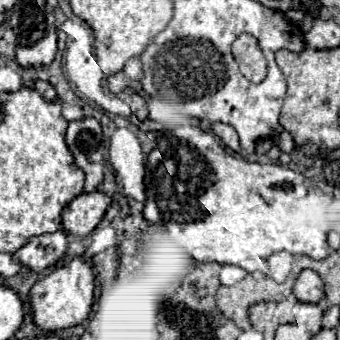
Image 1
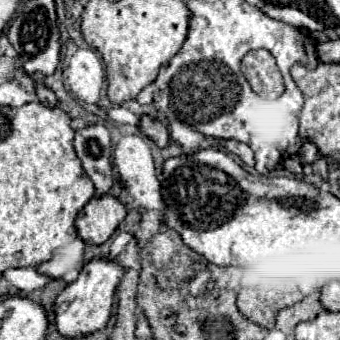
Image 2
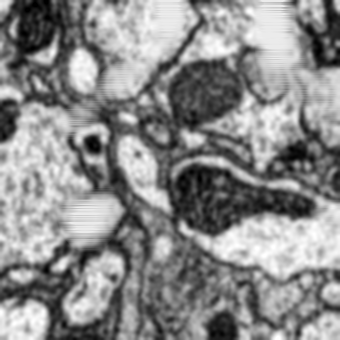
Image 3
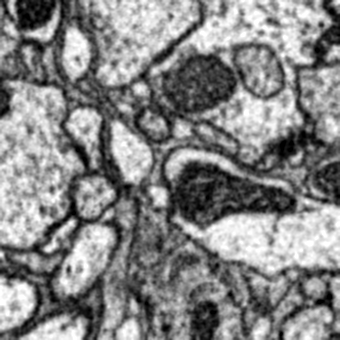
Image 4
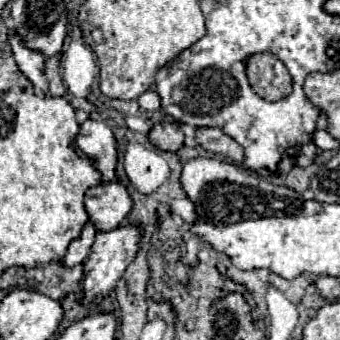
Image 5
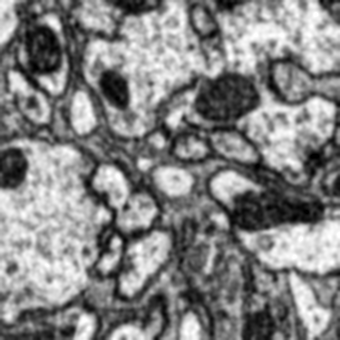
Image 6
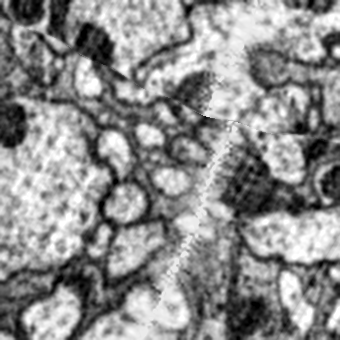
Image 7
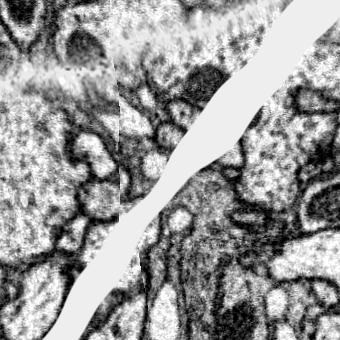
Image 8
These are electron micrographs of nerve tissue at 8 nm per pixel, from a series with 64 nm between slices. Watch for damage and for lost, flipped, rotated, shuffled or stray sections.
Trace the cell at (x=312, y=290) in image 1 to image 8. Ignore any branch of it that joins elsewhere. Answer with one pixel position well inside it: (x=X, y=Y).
(x=329, y=295)

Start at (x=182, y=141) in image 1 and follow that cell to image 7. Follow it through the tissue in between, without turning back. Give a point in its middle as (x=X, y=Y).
(x=275, y=224)

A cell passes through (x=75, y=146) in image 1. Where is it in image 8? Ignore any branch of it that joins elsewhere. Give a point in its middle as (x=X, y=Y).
(x=90, y=148)

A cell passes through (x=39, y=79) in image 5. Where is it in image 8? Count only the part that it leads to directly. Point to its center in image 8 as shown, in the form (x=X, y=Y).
(x=0, y=53)

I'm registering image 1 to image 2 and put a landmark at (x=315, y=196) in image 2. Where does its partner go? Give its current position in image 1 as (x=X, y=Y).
(x=293, y=182)

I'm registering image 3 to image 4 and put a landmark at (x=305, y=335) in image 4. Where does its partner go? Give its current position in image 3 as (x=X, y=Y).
(x=324, y=338)

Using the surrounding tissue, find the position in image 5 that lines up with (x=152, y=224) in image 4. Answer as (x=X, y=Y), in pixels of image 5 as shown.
(x=166, y=235)

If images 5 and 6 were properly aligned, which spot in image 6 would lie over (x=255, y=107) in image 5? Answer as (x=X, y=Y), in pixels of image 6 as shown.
(x=272, y=112)

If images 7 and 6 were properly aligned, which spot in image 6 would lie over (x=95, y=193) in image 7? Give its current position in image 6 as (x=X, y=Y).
(x=98, y=227)

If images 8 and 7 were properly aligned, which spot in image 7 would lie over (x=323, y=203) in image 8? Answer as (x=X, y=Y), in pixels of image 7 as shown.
(x=332, y=180)

